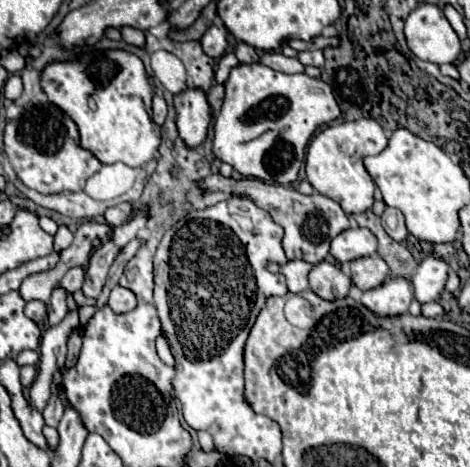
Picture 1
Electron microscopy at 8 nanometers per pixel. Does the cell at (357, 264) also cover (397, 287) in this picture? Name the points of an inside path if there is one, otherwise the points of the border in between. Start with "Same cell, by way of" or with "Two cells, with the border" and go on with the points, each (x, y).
Two cells, with the border (360, 293), (363, 293), (364, 291), (369, 291), (370, 289), (375, 289), (377, 286), (380, 286), (382, 285), (382, 283), (385, 283), (391, 276)

